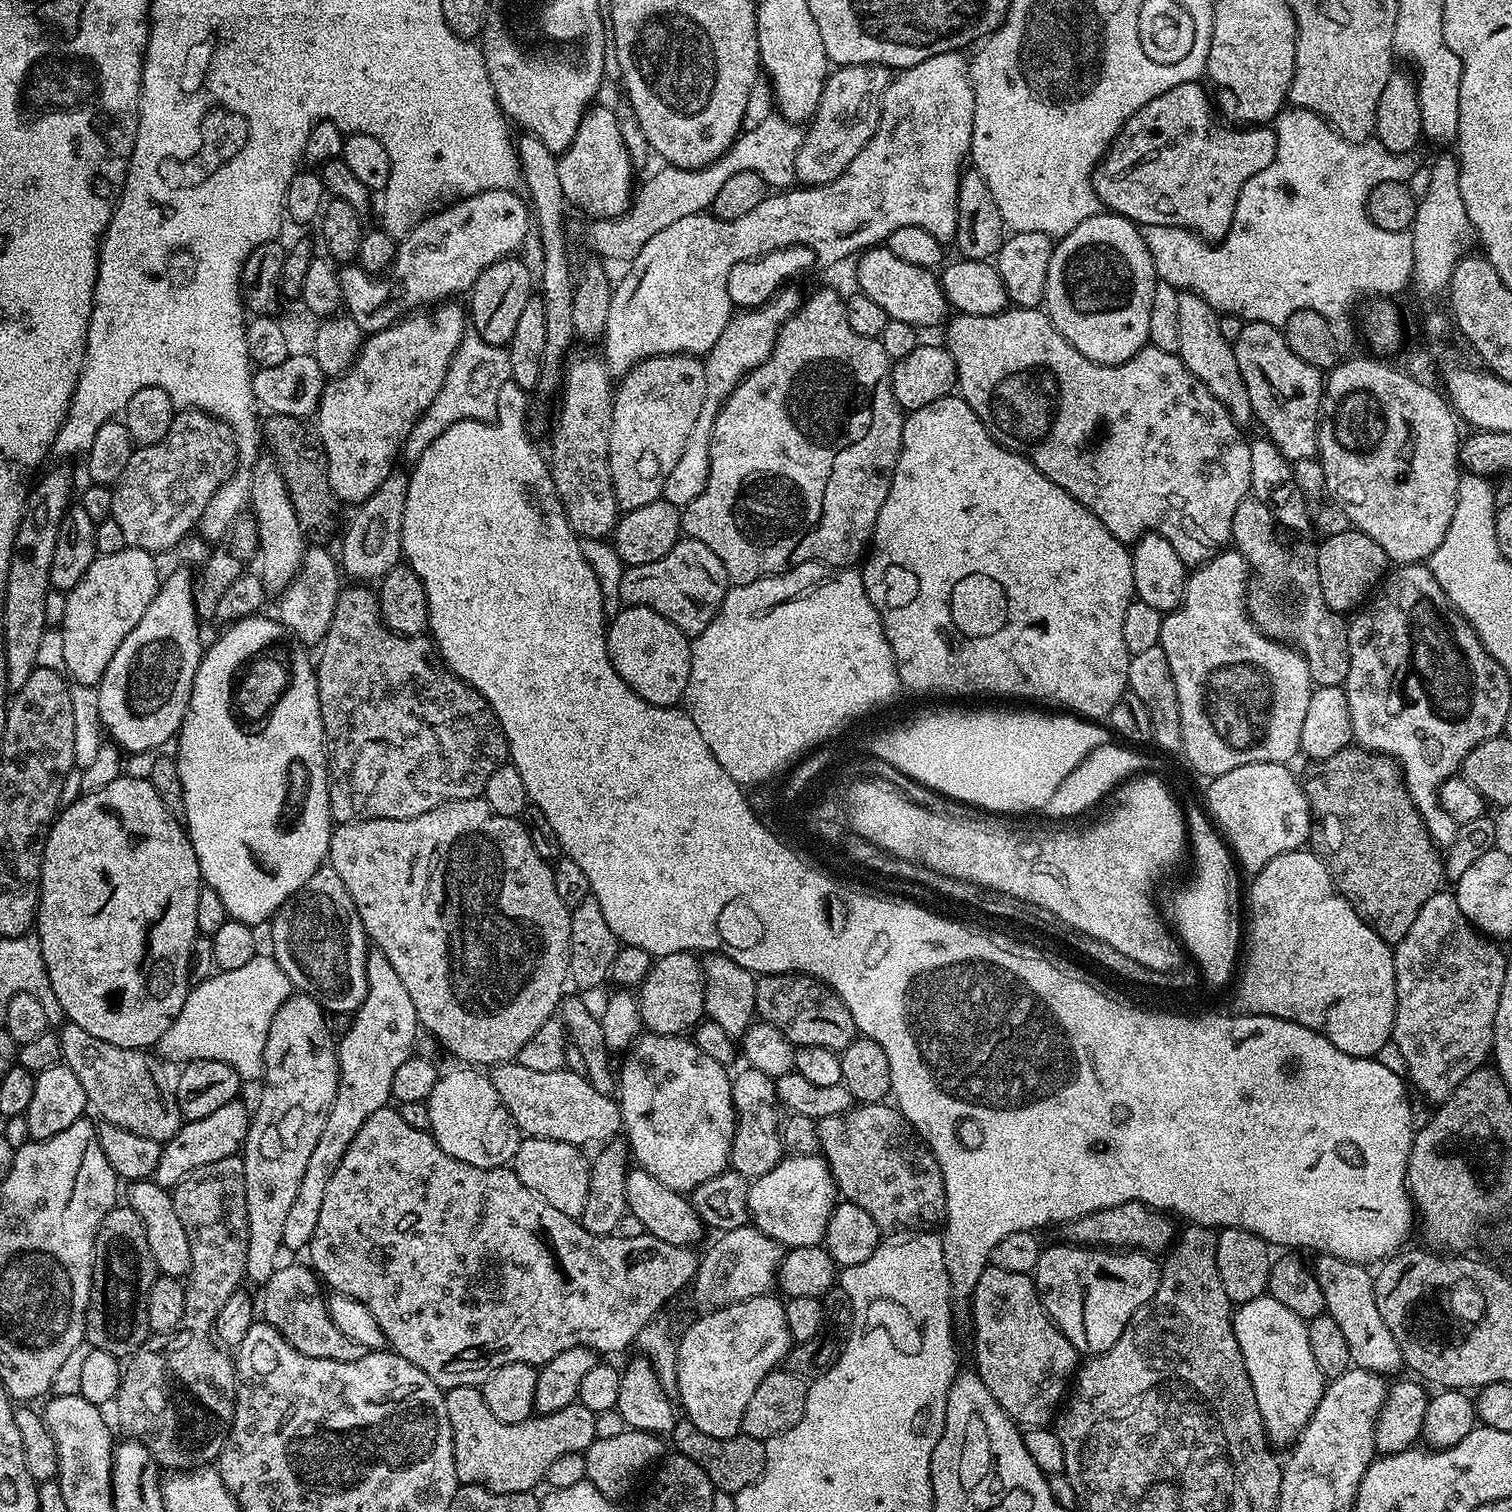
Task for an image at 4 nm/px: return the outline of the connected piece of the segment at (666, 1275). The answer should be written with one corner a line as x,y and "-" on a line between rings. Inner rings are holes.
392,1106
374,1110
374,1114
362,1122
362,1130
354,1134
354,1142
346,1146
346,1154
342,1154
342,1162
338,1162
326,1186
322,1210
318,1214
318,1226
306,1249
307,1259
321,1281
332,1292
340,1292
343,1296
362,1302
362,1306
374,1314
378,1326
382,1326
382,1334
386,1334
388,1339
388,1348
406,1358
406,1362
418,1366
418,1370
427,1374
441,1390
480,1386
486,1378
490,1378
490,1374
494,1374
494,1370
498,1370
498,1366
506,1366
510,1362
539,1366
550,1362
554,1354
562,1354
562,1350
571,1348
590,1348
597,1354
620,1352
628,1347
631,1349
642,1326
653,1320
659,1313
656,1311
667,1300
674,1299
695,1280
698,1256
694,1253
692,1248
670,1246
670,1242
662,1242
662,1238
647,1234
638,1238
590,1234
590,1230
580,1225
577,1217
554,1210
550,1202
534,1194
534,1190
527,1188
516,1177
511,1167
479,1168
446,1154
446,1150
442,1150
442,1146
438,1146
432,1137
431,1131
414,1130
414,1126
408,1125
400,1111

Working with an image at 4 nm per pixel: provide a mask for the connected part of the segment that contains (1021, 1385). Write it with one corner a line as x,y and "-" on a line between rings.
989,1266
985,1268
984,1273
980,1275
978,1282
974,1286
970,1297
971,1304
972,1328
976,1331
976,1364
974,1364
974,1371
980,1375
982,1382
986,1382
986,1390
990,1390
990,1394
994,1394
998,1406
1002,1406
1004,1413
1011,1420
1016,1421
1017,1425
1027,1426
1028,1428
1051,1425
1058,1409
1061,1407
1062,1401
1065,1399
1066,1393
1069,1391
1070,1381
1078,1371
1078,1353
1076,1347
1066,1338
1066,1334
1062,1334
1062,1330
1058,1330
1055,1324
1052,1323
1052,1319
1048,1317
1048,1311
1042,1306
1040,1295
1036,1292
1035,1279
1029,1274
1014,1274
1014,1270
998,1270

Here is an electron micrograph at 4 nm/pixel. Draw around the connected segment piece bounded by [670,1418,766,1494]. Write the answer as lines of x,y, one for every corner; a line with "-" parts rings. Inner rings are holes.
680,1418
677,1419
671,1430
670,1439
672,1439
673,1446
676,1447
673,1449
679,1455
698,1462
698,1466
702,1466
702,1470
706,1470
713,1489
720,1491
721,1488
724,1492
735,1494
754,1483
764,1472
766,1462
764,1441
756,1440
752,1436
741,1434
734,1438
710,1438
710,1434
702,1434
702,1430
698,1430
698,1426
694,1426
694,1422

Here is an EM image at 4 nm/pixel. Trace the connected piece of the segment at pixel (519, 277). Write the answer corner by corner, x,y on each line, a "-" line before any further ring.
509,258
494,262
478,278
470,289
472,301
466,304
470,313
470,324
474,327
475,335
480,336
486,342
503,348
511,344
514,338
514,330
518,327
518,318
522,310
526,310
526,302
534,298
534,276
528,273
526,265
520,258

